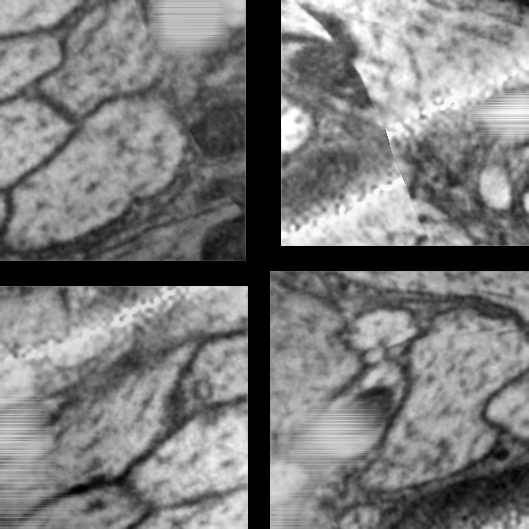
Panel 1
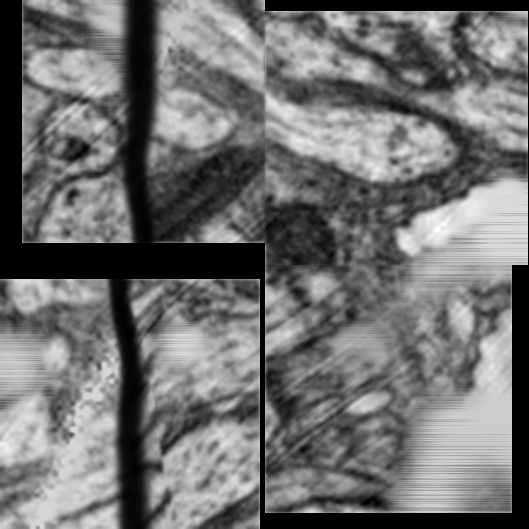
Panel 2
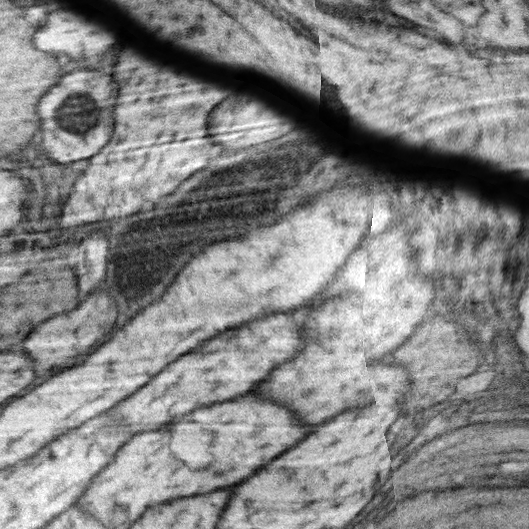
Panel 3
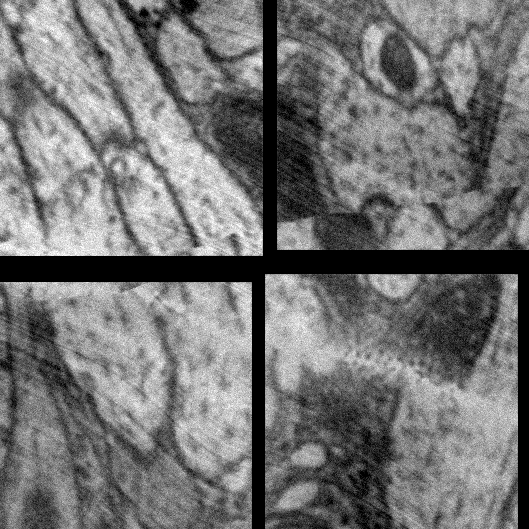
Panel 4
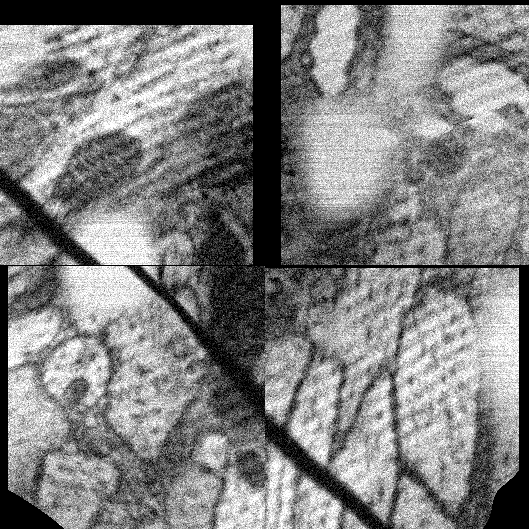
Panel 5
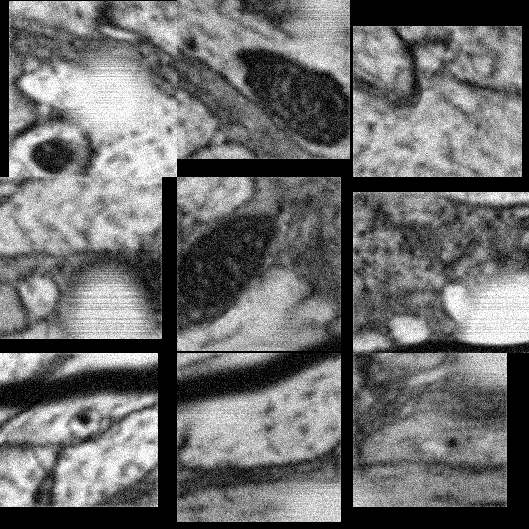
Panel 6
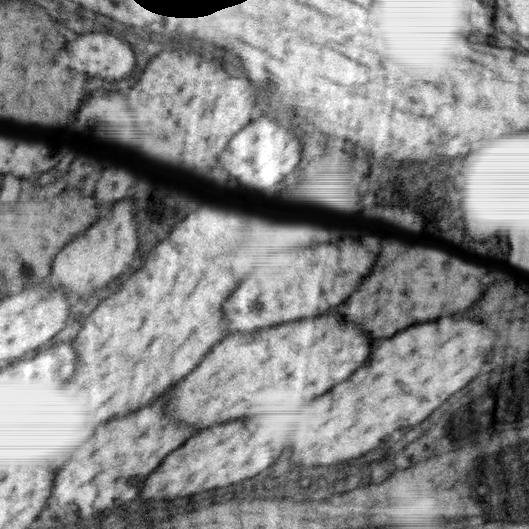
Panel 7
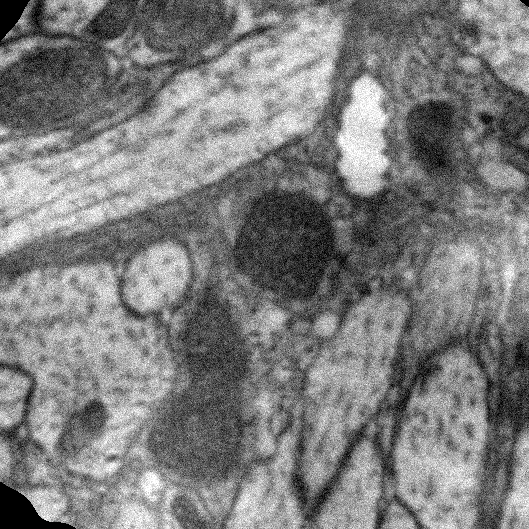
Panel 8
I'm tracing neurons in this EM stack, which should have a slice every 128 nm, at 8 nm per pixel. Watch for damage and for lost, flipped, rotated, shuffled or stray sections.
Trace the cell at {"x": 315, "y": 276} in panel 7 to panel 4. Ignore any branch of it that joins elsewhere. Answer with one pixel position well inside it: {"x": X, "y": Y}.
{"x": 151, "y": 213}

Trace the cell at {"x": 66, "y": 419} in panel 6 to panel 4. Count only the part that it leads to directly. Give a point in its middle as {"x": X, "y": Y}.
{"x": 83, "y": 223}

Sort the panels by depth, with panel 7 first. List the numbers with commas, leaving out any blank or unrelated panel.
7, 1, 4, 3, 6, 5, 2, 8

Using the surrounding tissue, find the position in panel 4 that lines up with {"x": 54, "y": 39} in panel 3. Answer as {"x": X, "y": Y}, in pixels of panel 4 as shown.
{"x": 451, "y": 41}

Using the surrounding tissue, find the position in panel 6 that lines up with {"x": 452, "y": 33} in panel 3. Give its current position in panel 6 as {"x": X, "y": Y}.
{"x": 462, "y": 67}

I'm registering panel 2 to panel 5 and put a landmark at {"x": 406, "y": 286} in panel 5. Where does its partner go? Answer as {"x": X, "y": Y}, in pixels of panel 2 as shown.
{"x": 279, "y": 340}

